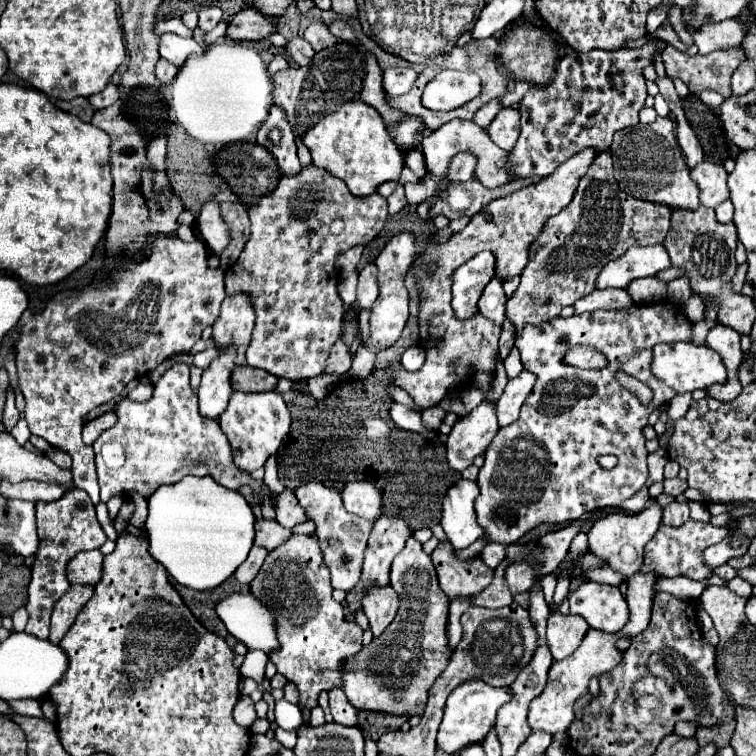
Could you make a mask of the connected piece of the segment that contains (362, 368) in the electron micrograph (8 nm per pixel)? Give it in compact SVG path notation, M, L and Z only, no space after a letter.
M362 345L362 349L358 349L352 357L352 367L350 367L348 375L352 379L366 379L374 369L374 357L376 357L376 353L372 349L368 349L366 345Z

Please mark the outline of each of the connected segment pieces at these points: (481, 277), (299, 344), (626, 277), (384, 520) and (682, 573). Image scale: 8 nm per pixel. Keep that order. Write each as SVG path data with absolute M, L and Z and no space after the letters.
M482 251L468 263L460 265L452 275L452 307L460 319L468 319L478 313L478 299L482 289L494 277L496 257L490 251Z
M308 165L304 167L298 175L294 177L282 177L278 187L268 195L268 197L262 197L258 205L250 207L248 209L248 215L250 215L250 221L252 221L252 235L250 235L250 241L246 243L240 259L226 271L226 293L228 295L236 295L236 293L246 293L252 301L252 307L254 307L254 313L256 313L256 325L254 325L254 333L252 333L252 345L248 347L246 351L246 359L248 359L248 365L250 367L258 367L258 369L264 369L266 373L272 373L276 377L286 377L290 381L298 381L298 379L310 379L310 377L316 377L324 371L326 367L326 359L328 359L328 353L330 353L330 347L340 339L342 335L342 327L344 327L344 303L338 295L338 279L340 279L340 273L336 271L336 257L346 251L346 249L352 249L356 245L366 245L370 243L378 233L380 229L384 227L386 219L388 219L388 205L386 205L386 199L378 193L370 195L370 197L352 197L352 193L348 191L348 187L344 185L344 181L332 177L330 173L324 173L324 169L318 169L314 165Z
M650 245L650 247L632 247L624 257L610 261L600 271L596 279L596 289L616 287L626 289L630 281L642 277L654 277L658 271L670 267L670 257L664 245Z
M378 517L374 521L374 529L370 533L368 547L366 547L366 553L364 553L366 557L364 557L364 565L362 565L362 577L360 577L358 585L354 585L350 589L350 593L346 593L346 607L350 609L352 615L362 609L362 599L364 599L364 595L366 595L366 591L370 587L386 587L386 585L390 585L392 559L398 555L398 551L404 549L404 543L406 543L406 539L410 535L412 535L410 529L406 527L406 523L400 517Z
M688 519L680 527L670 527L660 523L656 537L644 547L644 569L640 573L654 573L656 577L688 577L694 581L704 581L712 577L712 569L704 565L704 549L720 543L728 535L728 527L714 527L712 523L698 523Z

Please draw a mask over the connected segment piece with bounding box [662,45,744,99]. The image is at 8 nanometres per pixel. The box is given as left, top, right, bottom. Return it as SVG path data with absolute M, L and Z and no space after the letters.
M668 45L662 53L662 61L666 67L666 75L670 79L682 79L690 93L700 93L704 89L712 89L716 93L720 93L724 99L728 99L732 95L730 89L730 77L734 73L734 69L740 65L740 61L744 59L744 49L724 49L724 51L714 51L708 55L688 55L688 53L680 53L678 49L674 49L672 45Z

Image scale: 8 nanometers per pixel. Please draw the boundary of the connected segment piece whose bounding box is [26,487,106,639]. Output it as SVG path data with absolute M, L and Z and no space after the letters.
M74 487L70 489L62 499L58 501L36 501L36 527L38 527L38 551L36 559L32 565L32 581L28 585L28 625L26 631L32 633L34 637L48 639L48 629L50 629L50 615L56 605L56 601L68 591L70 583L66 579L66 565L68 561L78 553L78 551L88 551L88 549L100 549L106 541L106 533L102 531L94 505L82 489Z

